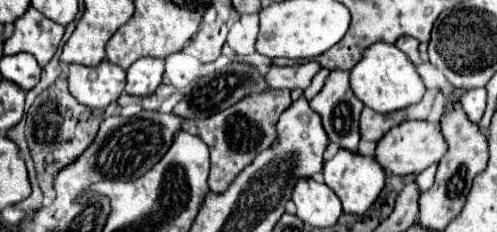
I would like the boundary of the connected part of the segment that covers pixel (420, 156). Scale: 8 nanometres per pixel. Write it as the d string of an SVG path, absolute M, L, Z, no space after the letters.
M408 120L392 128L376 146L376 160L386 172L406 176L406 174L418 174L424 168L438 164L444 158L448 144L444 140L444 134L440 132L438 120Z

